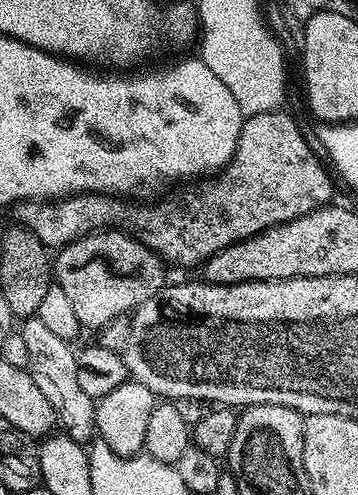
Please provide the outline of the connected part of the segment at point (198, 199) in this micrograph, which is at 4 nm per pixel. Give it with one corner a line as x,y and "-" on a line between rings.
286,110
265,112
245,117
242,121
240,138
234,156
213,178
202,178
191,183
178,196
175,204
146,204
150,202
127,202
122,198
101,194
75,194
53,202
22,202
17,205
17,219
31,228
47,246
71,244
72,241
97,232
107,226
121,226
125,231
136,234
138,240
151,248
163,261
179,260
182,264
201,266
207,258
228,246
255,236
274,224
283,224
300,218
312,210
331,203
334,188
330,185
327,165
318,161
310,149
311,141
298,129
298,124

